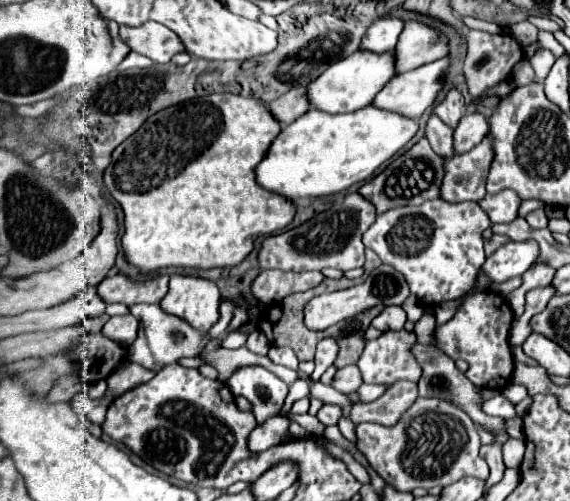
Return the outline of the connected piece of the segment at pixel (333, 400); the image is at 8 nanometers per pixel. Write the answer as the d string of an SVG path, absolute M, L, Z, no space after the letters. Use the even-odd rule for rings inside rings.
M320 381L316 382L310 388L310 397L320 399L324 403L338 404L343 409L343 415L350 417L350 411L354 404L347 395L336 391L331 386L326 386Z

